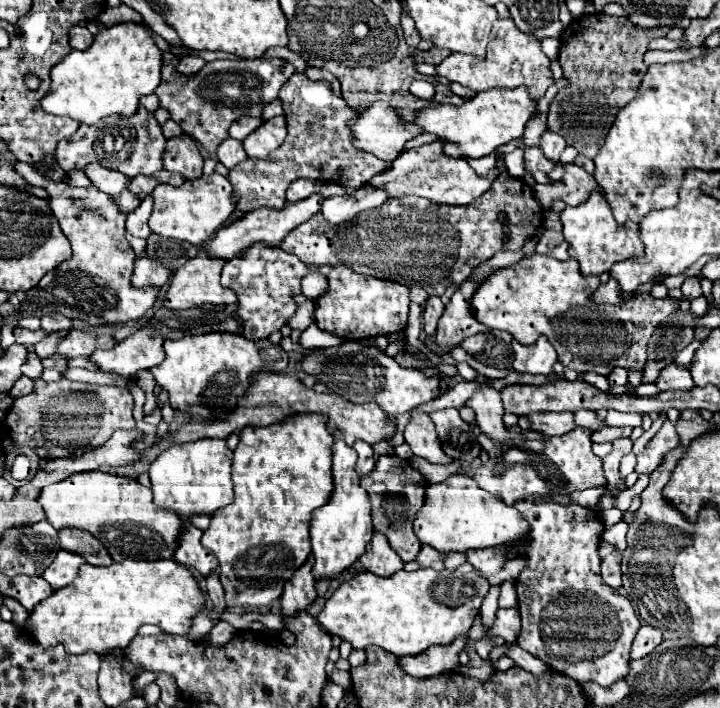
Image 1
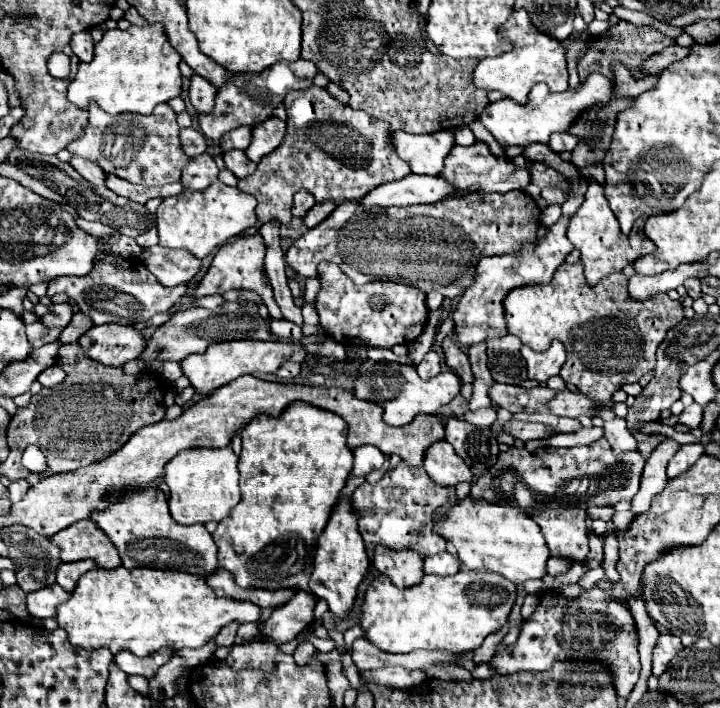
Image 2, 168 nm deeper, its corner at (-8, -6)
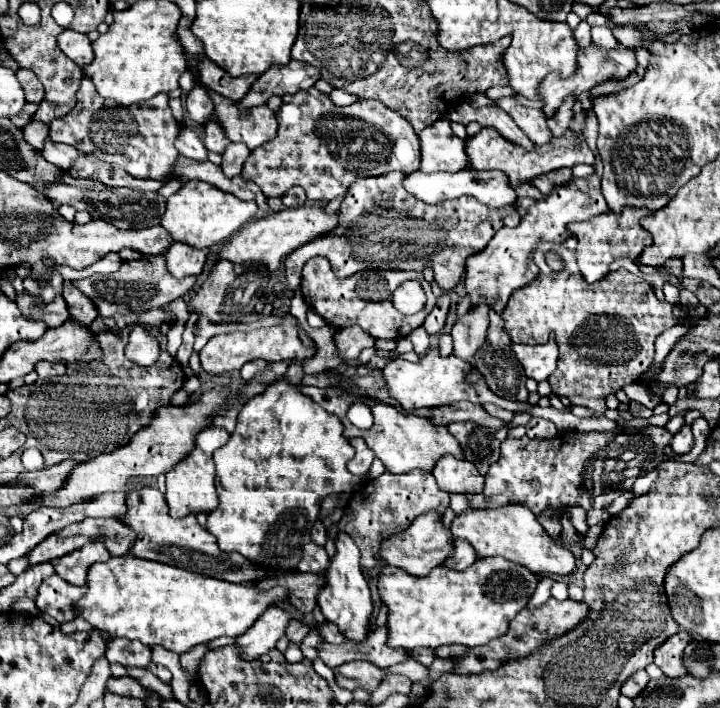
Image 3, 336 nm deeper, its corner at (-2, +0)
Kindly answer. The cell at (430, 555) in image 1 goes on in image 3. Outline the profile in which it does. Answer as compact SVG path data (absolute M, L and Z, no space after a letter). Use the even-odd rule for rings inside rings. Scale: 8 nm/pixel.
M454 539L454 557L450 557L450 561L446 561L444 565L450 565L450 569L466 569L476 559L478 559L478 553L474 551L474 547L470 547L468 541Z

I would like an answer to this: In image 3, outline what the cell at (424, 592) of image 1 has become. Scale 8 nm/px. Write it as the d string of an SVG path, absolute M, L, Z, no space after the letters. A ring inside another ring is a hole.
M504 557L478 559L464 571L440 565L424 577L394 567L394 573L382 573L378 583L380 597L388 605L390 647L408 651L414 647L438 649L450 643L486 645L508 631L510 621L528 605L538 583L538 575Z

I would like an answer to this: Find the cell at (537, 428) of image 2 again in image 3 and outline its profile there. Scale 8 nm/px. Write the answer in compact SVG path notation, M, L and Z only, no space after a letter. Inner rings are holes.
M458 403L458 405L448 405L442 409L434 409L430 415L430 421L434 425L450 425L450 423L464 423L464 421L472 421L490 429L500 429L504 425L504 421L498 421L496 417L488 415L484 411L482 405L474 405L474 403Z

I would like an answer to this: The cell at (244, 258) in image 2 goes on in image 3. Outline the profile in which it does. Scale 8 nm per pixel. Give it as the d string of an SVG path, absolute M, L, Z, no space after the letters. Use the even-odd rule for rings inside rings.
M302 205L296 209L284 209L284 211L270 211L250 223L246 223L220 251L218 259L228 259L234 263L250 263L258 261L266 265L270 271L276 271L282 263L282 257L288 257L294 249L306 245L308 241L314 241L318 237L330 235L338 227L338 213L328 215L320 205Z

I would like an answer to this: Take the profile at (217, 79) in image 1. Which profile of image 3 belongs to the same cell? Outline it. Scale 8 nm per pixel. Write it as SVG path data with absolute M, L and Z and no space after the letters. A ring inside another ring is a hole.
M290 61L286 67L272 67L266 75L260 75L250 93L238 101L240 109L264 105L272 95L294 95L302 89L310 89L320 79L320 69L314 69L300 61Z

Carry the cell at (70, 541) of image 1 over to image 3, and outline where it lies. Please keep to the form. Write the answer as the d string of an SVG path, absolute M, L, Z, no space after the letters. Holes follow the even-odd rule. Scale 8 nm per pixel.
M108 517L108 519L84 519L80 523L74 523L74 525L66 527L60 533L54 533L54 535L46 537L40 545L34 547L34 551L30 551L28 559L30 559L32 565L44 563L44 561L52 561L56 557L62 557L62 555L74 551L74 549L80 549L82 545L86 545L90 541L102 541L112 555L126 555L130 551L132 543L136 541L136 533L126 523L122 523L118 519L112 519L112 517Z

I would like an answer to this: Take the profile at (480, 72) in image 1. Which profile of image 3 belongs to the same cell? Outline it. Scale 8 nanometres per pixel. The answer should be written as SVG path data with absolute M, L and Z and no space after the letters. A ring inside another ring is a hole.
M528 11L522 13L520 19L516 19L514 23L512 43L504 53L504 65L508 69L510 87L524 95L526 99L540 99L538 95L540 81L552 71L570 75L576 65L576 53L578 43L574 39L574 31L568 27L566 21L546 21Z

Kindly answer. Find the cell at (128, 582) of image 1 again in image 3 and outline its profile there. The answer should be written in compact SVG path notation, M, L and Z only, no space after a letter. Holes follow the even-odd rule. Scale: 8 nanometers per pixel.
M128 553L90 567L88 593L74 609L98 631L138 639L144 645L162 645L182 655L190 647L220 635L238 637L246 633L268 607L282 603L286 597L288 591L282 587L262 591L252 585L234 585Z

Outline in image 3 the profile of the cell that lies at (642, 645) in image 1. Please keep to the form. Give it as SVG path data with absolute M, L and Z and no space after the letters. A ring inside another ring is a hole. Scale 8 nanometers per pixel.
M678 631L672 635L666 643L662 643L654 653L654 663L664 671L668 677L682 677L688 675L688 669L684 665L684 649L690 645L694 637L686 631Z

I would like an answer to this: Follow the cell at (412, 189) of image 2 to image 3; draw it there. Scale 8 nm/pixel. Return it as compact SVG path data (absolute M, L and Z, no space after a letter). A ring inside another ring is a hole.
M414 171L406 177L404 181L406 191L412 193L414 197L422 199L424 203L430 205L438 205L440 201L446 199L456 199L462 195L472 195L476 197L480 203L490 205L490 207L506 207L516 203L518 195L516 191L510 187L508 175L504 171L462 171L462 173L422 173L422 171Z

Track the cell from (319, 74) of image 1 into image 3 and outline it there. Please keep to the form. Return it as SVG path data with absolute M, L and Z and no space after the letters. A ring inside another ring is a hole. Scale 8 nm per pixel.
M334 89L332 93L330 93L330 99L336 103L336 105L352 105L352 103L356 103L356 95L352 97L350 93L346 93L346 91L342 91L342 89Z

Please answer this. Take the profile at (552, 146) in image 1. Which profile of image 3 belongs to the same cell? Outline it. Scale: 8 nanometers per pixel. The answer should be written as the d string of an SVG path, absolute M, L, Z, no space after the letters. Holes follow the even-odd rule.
M568 97L568 99L562 103L562 107L554 113L554 117L548 119L548 127L550 127L550 131L552 131L556 137L562 135L562 133L568 129L570 119L572 119L572 105L574 105L574 101L576 101L576 97Z

